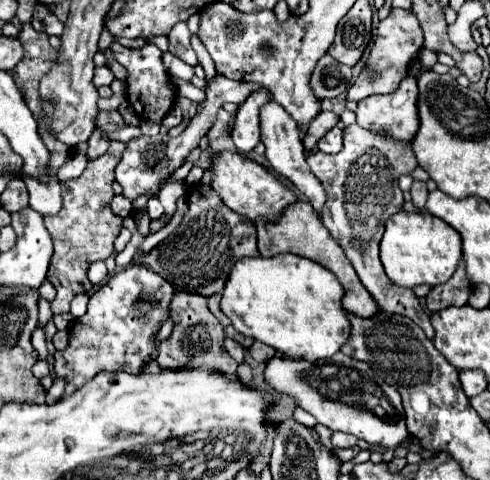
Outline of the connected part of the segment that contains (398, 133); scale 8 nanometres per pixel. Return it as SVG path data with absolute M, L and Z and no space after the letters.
M406 76L398 90L386 96L368 96L358 102L358 124L372 132L386 132L404 142L416 134L416 78Z

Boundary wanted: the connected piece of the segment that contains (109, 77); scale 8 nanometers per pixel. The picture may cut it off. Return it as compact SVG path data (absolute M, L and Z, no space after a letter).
M102 66L102 68L96 68L94 72L94 86L100 88L100 86L110 86L114 82L114 74L108 66Z

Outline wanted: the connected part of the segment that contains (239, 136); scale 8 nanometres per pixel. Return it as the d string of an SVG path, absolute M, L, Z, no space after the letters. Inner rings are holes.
M262 86L254 90L244 104L240 104L238 114L234 118L232 140L242 154L254 150L254 146L260 142L260 108L270 100L272 94L268 92L268 88Z

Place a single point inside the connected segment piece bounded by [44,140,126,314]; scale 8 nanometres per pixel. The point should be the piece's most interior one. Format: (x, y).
(84, 231)

